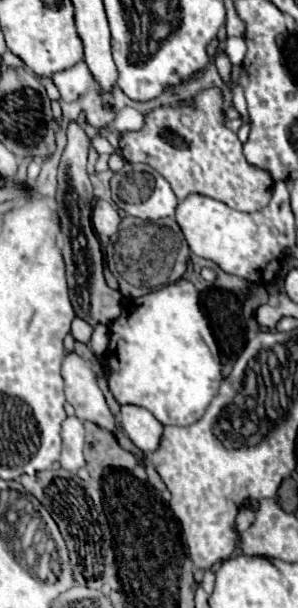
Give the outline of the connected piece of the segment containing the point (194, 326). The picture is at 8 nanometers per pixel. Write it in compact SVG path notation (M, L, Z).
M179 278L173 284L149 292L123 306L123 314L111 322L109 348L103 356L103 368L107 372L109 390L115 400L125 406L139 406L149 410L163 426L183 426L183 422L197 422L223 380L218 346L213 338L207 318L201 312L199 292L187 278Z

